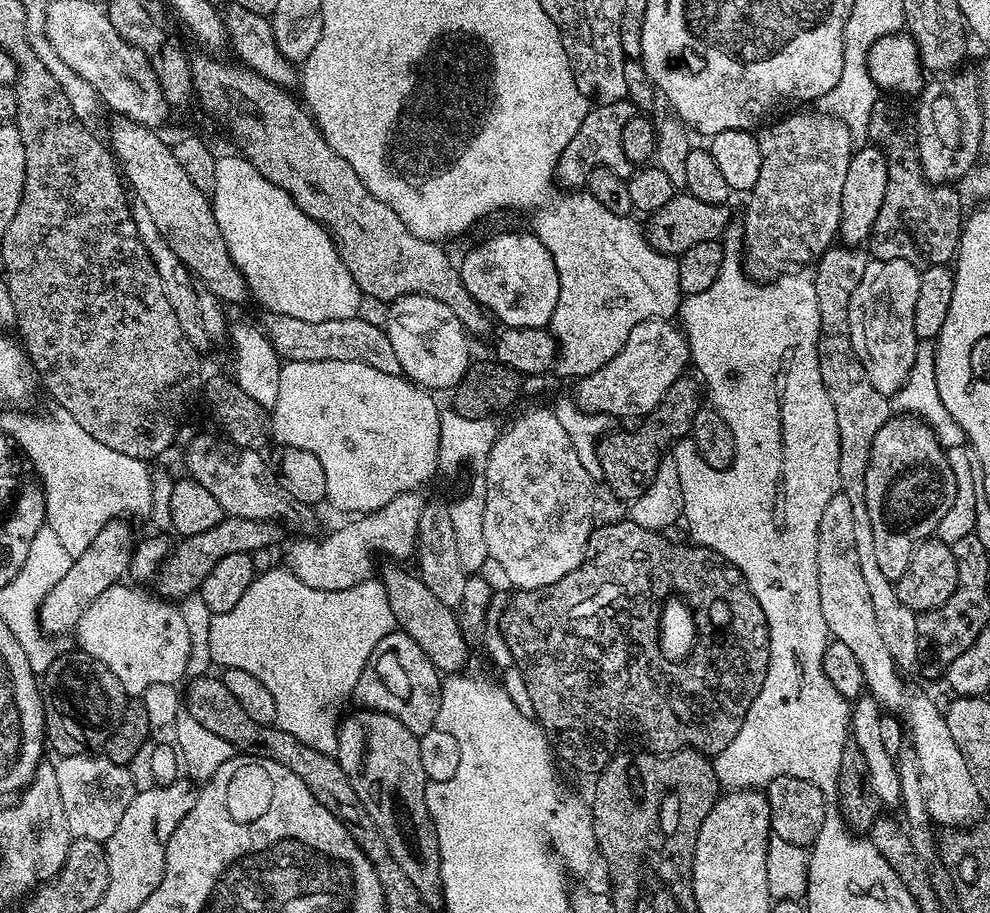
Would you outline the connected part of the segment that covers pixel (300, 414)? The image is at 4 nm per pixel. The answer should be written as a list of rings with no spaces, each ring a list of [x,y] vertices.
[[[305,364],[302,372],[304,376],[281,375],[278,386],[278,402],[270,410],[272,421],[272,440],[277,445],[298,446],[298,450],[310,450],[322,462],[322,470],[326,472],[326,500],[332,503],[340,512],[348,514],[367,514],[386,506],[390,498],[398,498],[403,492],[415,492],[432,475],[438,472],[438,430],[440,429],[441,405],[436,405],[436,400],[431,391],[412,383],[412,390],[417,392],[404,392],[404,400],[400,400],[400,392],[392,392],[392,384],[368,384],[368,392],[360,392],[360,400],[338,400],[338,365],[336,364]]]

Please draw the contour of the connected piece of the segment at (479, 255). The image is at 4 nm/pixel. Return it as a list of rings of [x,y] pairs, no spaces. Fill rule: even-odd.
[[[527,230],[528,232],[496,232],[493,236],[485,238],[481,244],[476,244],[468,253],[464,256],[464,261],[459,261],[458,267],[460,269],[460,278],[462,280],[462,286],[471,294],[473,298],[480,303],[481,308],[485,313],[497,316],[501,320],[504,328],[545,328],[547,329],[552,322],[552,315],[554,314],[554,306],[558,304],[558,294],[560,293],[560,287],[558,286],[558,270],[554,266],[554,258],[550,254],[550,250],[546,250],[546,246],[536,237],[535,231]]]

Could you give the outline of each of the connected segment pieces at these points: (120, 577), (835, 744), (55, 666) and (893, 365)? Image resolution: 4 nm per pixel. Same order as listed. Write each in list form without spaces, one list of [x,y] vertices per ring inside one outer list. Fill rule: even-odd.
[[[117,518],[104,526],[94,536],[90,546],[73,559],[65,577],[43,599],[39,618],[41,631],[45,635],[55,636],[54,634],[73,631],[94,599],[98,598],[104,590],[110,590],[110,586],[121,583],[125,579],[124,571],[132,564],[134,539],[132,540],[131,530],[124,524],[127,523]]]
[[[729,227],[728,231],[722,237],[724,245],[724,257],[722,258],[722,266],[718,270],[718,278],[714,278],[714,286],[710,286],[710,290],[702,290],[702,294],[697,296],[689,296],[681,299],[680,310],[678,313],[679,327],[684,330],[684,337],[688,339],[688,354],[690,357],[691,367],[697,368],[700,371],[699,379],[702,381],[703,387],[706,389],[706,396],[710,399],[711,407],[716,409],[718,414],[722,414],[722,418],[726,418],[726,426],[730,426],[730,430],[734,434],[734,458],[732,465],[729,468],[710,468],[707,466],[701,455],[698,454],[697,448],[691,437],[681,437],[675,441],[670,448],[670,454],[674,458],[674,464],[677,467],[678,483],[682,486],[682,506],[684,507],[684,515],[682,517],[683,523],[688,523],[688,532],[693,541],[699,544],[701,548],[709,548],[718,554],[722,554],[722,558],[726,558],[728,562],[735,566],[742,574],[744,584],[752,591],[753,598],[758,602],[758,606],[762,606],[764,617],[768,623],[768,637],[770,638],[770,662],[768,663],[768,673],[762,682],[762,690],[758,690],[758,698],[754,698],[754,702],[750,706],[750,710],[746,710],[746,718],[742,722],[742,730],[738,730],[738,734],[734,734],[734,742],[730,742],[730,746],[726,746],[726,750],[722,750],[712,760],[714,766],[714,774],[718,778],[721,789],[724,790],[739,790],[741,788],[754,788],[759,789],[761,786],[767,786],[774,778],[779,776],[789,776],[790,778],[802,778],[806,782],[814,782],[814,786],[818,786],[818,790],[822,790],[825,794],[835,793],[836,783],[838,782],[838,766],[842,766],[842,750],[845,744],[850,740],[850,704],[849,701],[842,698],[842,694],[838,694],[838,690],[834,690],[834,686],[830,686],[830,678],[826,678],[826,674],[822,670],[822,654],[826,650],[826,646],[830,642],[828,634],[828,627],[826,626],[826,618],[822,618],[822,602],[818,594],[818,526],[822,522],[822,510],[826,510],[826,506],[830,502],[830,498],[834,498],[842,487],[842,481],[838,474],[838,462],[840,461],[840,435],[838,434],[838,418],[834,406],[830,402],[830,394],[826,390],[826,386],[822,382],[822,374],[818,370],[818,338],[820,337],[820,315],[818,314],[818,294],[814,294],[814,282],[812,281],[813,273],[808,270],[788,270],[783,274],[777,275],[775,278],[769,279],[767,282],[757,282],[755,279],[750,278],[749,273],[742,267],[742,232],[739,227]]]
[[[79,650],[57,655],[42,674],[42,695],[44,730],[49,737],[56,736],[56,752],[60,758],[99,753],[118,718],[122,718],[126,699],[124,688],[108,667]]]
[[[869,259],[866,270],[862,270],[862,282],[854,290],[850,298],[850,314],[848,315],[848,333],[854,346],[854,354],[862,362],[866,370],[866,378],[874,385],[878,394],[893,397],[908,380],[908,375],[915,362],[916,331],[914,330],[914,302],[918,302],[918,282],[921,269],[910,262],[901,260]]]

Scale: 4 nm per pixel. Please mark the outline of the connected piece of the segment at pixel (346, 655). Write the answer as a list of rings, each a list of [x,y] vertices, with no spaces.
[[[281,566],[261,571],[234,609],[213,613],[210,654],[213,665],[245,670],[257,678],[274,699],[274,710],[284,696],[292,696],[288,688],[304,684],[312,704],[320,700],[328,716],[338,716],[337,705],[351,695],[374,646],[395,628],[385,586],[378,578],[346,590],[315,590]]]

